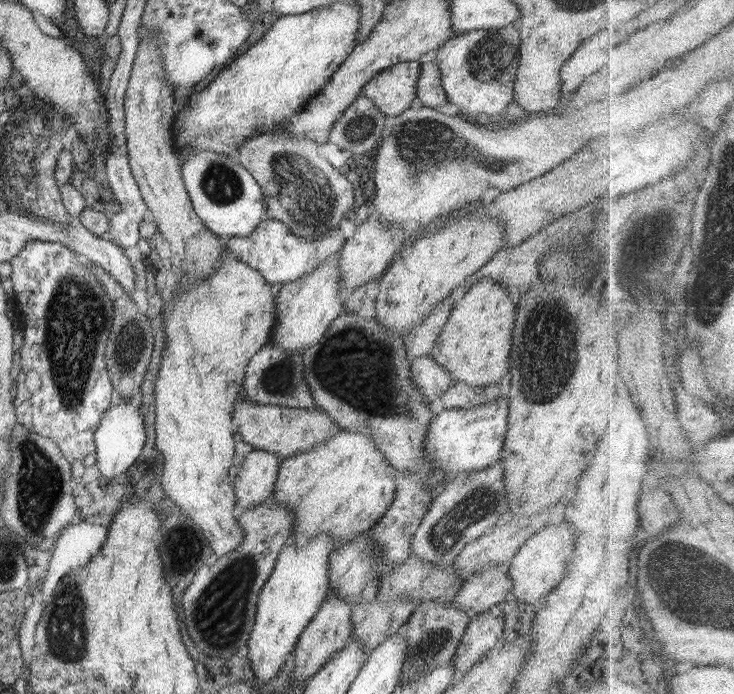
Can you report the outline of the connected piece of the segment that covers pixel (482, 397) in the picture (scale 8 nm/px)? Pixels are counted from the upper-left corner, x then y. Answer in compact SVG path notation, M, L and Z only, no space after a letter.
M456 381L442 394L440 400L442 400L442 408L445 409L453 409L454 407L469 409L480 406L482 403L494 401L498 397L502 397L502 393L497 385L479 387Z

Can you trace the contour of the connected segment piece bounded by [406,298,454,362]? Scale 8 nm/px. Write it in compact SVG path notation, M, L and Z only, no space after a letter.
M444 299L438 305L432 307L432 313L424 317L418 327L414 327L407 338L406 351L408 360L412 362L420 356L431 354L432 347L436 343L436 338L442 332L444 323L448 321L448 315L452 310L454 300Z

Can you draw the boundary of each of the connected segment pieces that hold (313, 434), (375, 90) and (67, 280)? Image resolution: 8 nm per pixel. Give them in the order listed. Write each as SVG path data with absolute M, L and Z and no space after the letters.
M242 394L232 411L232 418L238 424L238 434L250 446L258 450L276 453L282 458L291 457L310 450L314 445L330 439L340 431L338 422L334 422L321 408L287 408L278 405L261 405Z
M400 62L386 68L364 86L363 95L370 98L389 119L398 116L417 103L420 70L420 62Z
M32 240L23 246L23 250L20 251L11 261L12 274L10 275L10 280L12 280L14 293L9 298L14 300L14 311L16 314L24 320L24 344L20 348L20 371L16 378L17 394L14 399L14 406L16 406L16 416L18 423L22 423L24 427L32 429L32 431L42 434L45 437L52 438L62 455L68 459L70 464L73 464L75 460L80 460L84 462L84 458L88 454L92 454L96 450L94 444L94 431L98 429L98 423L104 415L104 411L110 408L110 402L112 402L112 391L114 387L112 386L112 381L110 380L110 373L106 368L105 359L105 347L107 346L107 341L109 334L111 332L110 326L112 326L112 316L114 316L114 306L108 298L108 294L104 292L102 284L98 282L98 278L92 274L92 270L88 270L84 264L78 262L76 258L76 252L70 250L67 246L62 243L57 242L42 242L41 240Z

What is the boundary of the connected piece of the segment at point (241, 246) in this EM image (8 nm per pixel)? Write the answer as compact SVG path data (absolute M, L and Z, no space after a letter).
M264 218L250 236L229 237L225 239L225 245L244 264L258 270L268 283L280 286L312 273L324 263L324 259L338 254L347 240L342 230L344 224L346 222L340 223L336 230L332 229L332 232L322 235L320 239L304 239L294 235L284 223Z

